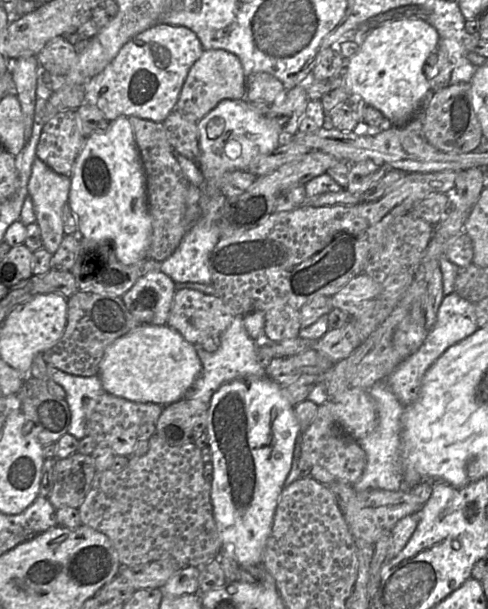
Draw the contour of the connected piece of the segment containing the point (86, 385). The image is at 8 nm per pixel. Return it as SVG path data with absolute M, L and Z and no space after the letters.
M47 364L50 379L66 391L66 401L71 412L68 432L78 440L87 436L85 404L88 400L104 393L102 382L98 375L91 377L75 376Z

